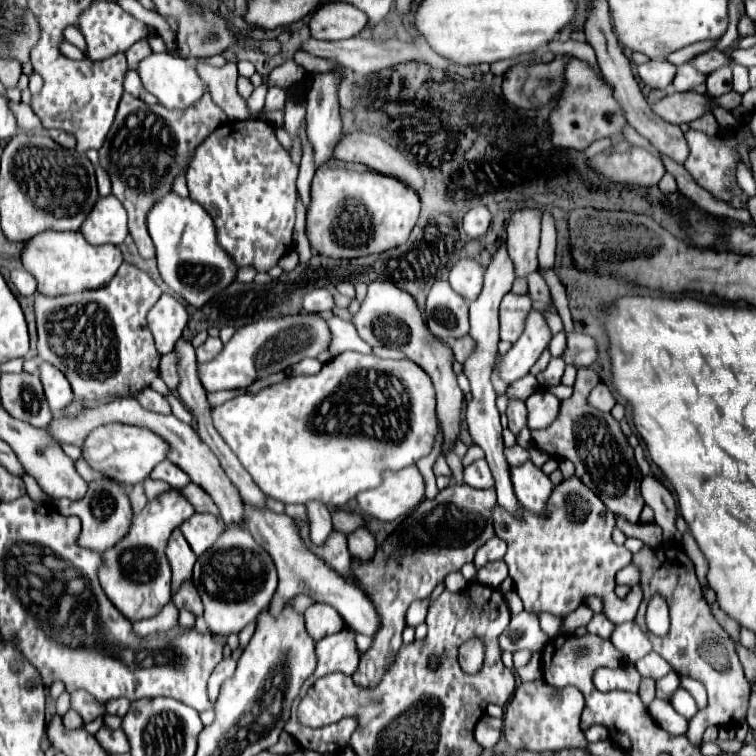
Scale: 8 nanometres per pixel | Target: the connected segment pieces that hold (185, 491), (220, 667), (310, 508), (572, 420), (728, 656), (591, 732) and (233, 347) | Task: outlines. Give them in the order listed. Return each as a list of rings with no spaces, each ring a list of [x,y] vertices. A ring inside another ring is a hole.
[[[189,482],[187,486],[179,488],[179,494],[185,496],[185,498],[191,502],[191,506],[195,508],[195,512],[209,512],[209,514],[219,516],[219,510],[217,510],[217,506],[213,504],[213,500],[211,500],[211,498],[207,496],[207,492],[205,492],[203,488],[199,488],[197,484]]]
[[[231,656],[225,658],[225,660],[221,660],[221,662],[217,664],[217,668],[213,670],[213,674],[211,674],[211,678],[209,678],[211,696],[217,696],[217,694],[219,694],[219,688],[221,688],[221,684],[223,684],[223,680],[231,678],[233,672],[235,672],[235,660],[233,660]],[[217,686],[219,686],[219,688],[217,688]]]
[[[307,502],[307,516],[309,516],[309,540],[315,546],[323,546],[329,534],[333,532],[331,512],[323,502]]]
[[[579,368],[573,396],[561,402],[559,418],[545,430],[533,430],[531,436],[535,446],[545,450],[549,456],[569,458],[575,464],[575,476],[599,494],[611,512],[627,518],[627,522],[637,522],[643,510],[643,498],[639,496],[639,482],[643,476],[633,460],[633,450],[627,444],[627,438],[619,430],[619,424],[611,418],[611,414],[597,412],[587,404],[587,394],[597,384],[599,376],[593,370]]]
[[[645,544],[637,554],[633,554],[633,564],[641,572],[639,586],[643,590],[643,602],[639,606],[635,622],[643,630],[647,630],[645,628],[647,600],[655,592],[663,594],[669,604],[669,612],[671,612],[671,628],[665,636],[655,636],[655,634],[647,632],[653,642],[653,650],[657,654],[661,654],[673,666],[673,670],[677,674],[703,682],[709,692],[707,706],[689,720],[689,732],[687,732],[689,740],[693,744],[697,744],[707,726],[725,726],[725,724],[743,722],[747,713],[751,686],[743,676],[743,668],[737,658],[731,636],[719,626],[717,618],[711,614],[711,610],[703,598],[701,584],[695,576],[695,566],[691,562],[691,558],[685,554],[683,548],[677,548],[671,544],[665,544],[665,548],[663,546],[651,548]],[[703,610],[705,610],[705,656],[703,656],[703,624],[701,624]]]
[[[591,726],[585,732],[585,738],[587,738],[587,742],[603,742],[603,740],[609,738],[609,734],[607,734],[605,726]]]
[[[307,314],[283,316],[283,318],[263,318],[239,328],[233,338],[223,346],[211,362],[199,364],[199,380],[207,392],[247,388],[257,378],[273,372],[281,372],[303,358],[317,358],[319,352],[327,350],[331,340],[325,320]]]

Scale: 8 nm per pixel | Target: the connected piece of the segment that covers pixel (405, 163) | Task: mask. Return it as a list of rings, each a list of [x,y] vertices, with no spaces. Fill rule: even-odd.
[[[345,134],[339,146],[335,148],[335,158],[365,164],[379,174],[387,174],[391,178],[401,180],[417,192],[421,192],[421,188],[425,186],[421,170],[417,170],[417,166],[407,156],[399,154],[399,150],[395,150],[391,144],[373,134]]]

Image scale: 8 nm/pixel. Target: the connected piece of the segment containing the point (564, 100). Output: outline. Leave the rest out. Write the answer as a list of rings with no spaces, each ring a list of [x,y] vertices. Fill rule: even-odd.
[[[571,60],[567,64],[565,76],[569,86],[563,92],[557,108],[551,112],[551,118],[549,118],[555,146],[585,150],[591,142],[599,138],[611,138],[625,126],[625,118],[613,98],[611,86],[603,82],[603,78],[593,68],[589,68],[581,60]]]

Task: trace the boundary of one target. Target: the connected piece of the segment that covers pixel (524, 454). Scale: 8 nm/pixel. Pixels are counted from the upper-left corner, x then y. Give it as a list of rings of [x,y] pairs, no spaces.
[[[517,443],[510,448],[504,448],[504,454],[510,466],[519,466],[530,458],[529,451]]]

